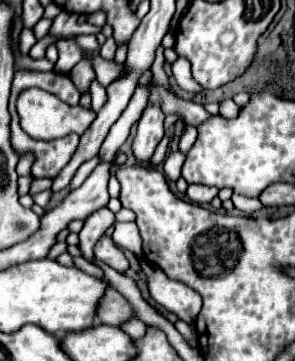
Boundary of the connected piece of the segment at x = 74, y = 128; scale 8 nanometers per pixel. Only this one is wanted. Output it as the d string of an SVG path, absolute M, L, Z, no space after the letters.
M28 89L18 97L18 113L20 113L20 125L22 129L34 137L34 139L58 139L68 133L82 135L90 123L96 119L96 113L92 109L86 109L82 105L70 107L62 103L60 99L54 99L54 95L42 91L42 89Z

